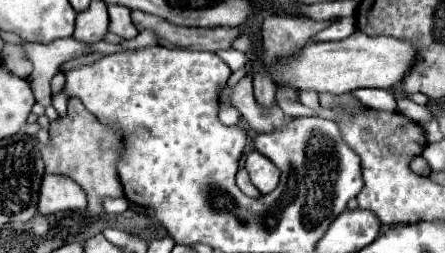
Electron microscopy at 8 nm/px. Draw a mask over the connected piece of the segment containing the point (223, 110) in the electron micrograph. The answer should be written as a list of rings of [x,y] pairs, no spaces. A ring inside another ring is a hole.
[[[219,104],[219,120],[225,126],[241,126],[243,124],[239,112],[233,106],[225,106],[225,104]]]

